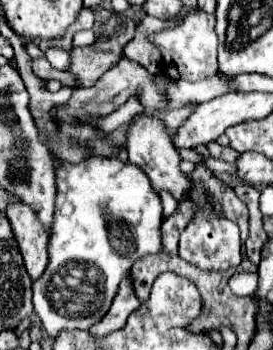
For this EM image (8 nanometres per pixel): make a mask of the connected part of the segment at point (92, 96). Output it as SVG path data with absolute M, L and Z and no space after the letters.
M122 57L122 61L118 61L108 73L104 73L104 77L100 77L100 81L96 81L92 87L82 87L78 91L72 93L70 101L66 105L62 105L60 109L52 109L52 117L56 123L60 121L78 121L84 123L86 117L98 117L98 115L108 115L112 111L116 111L118 107L122 107L130 97L138 97L144 113L148 115L156 115L162 109L168 109L168 97L166 97L166 87L158 87L156 83L156 75L148 73L142 65Z

